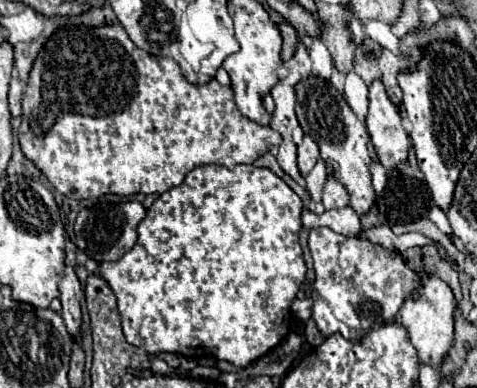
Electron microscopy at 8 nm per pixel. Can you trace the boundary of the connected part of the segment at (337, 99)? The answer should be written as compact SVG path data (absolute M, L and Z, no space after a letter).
M317 75L303 77L295 85L295 95L299 103L295 105L295 113L303 131L317 141L323 161L335 169L337 173L335 179L343 183L345 189L349 191L351 207L357 211L357 215L363 215L371 209L375 199L371 179L369 179L369 161L371 161L367 151L369 137L367 137L365 123L357 119L353 109L345 103L343 95L333 95L333 93L335 93L333 87L323 77Z

